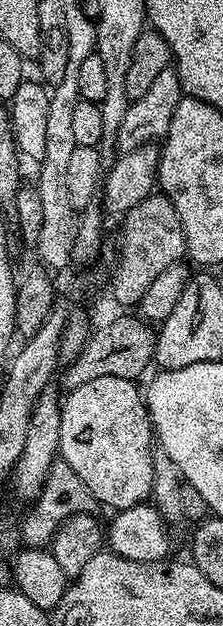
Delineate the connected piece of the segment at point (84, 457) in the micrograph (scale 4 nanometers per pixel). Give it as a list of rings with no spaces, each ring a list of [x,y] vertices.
[[[95,378],[72,389],[61,407],[59,456],[83,478],[98,505],[106,504],[112,510],[130,508],[146,503],[153,490],[153,453],[155,433],[146,408],[142,389],[127,378]]]

